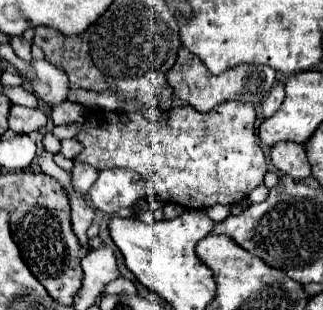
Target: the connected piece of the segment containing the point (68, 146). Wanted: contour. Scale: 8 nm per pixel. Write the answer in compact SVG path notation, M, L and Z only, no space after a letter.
M71 138L71 140L61 140L61 154L63 154L65 158L75 160L77 154L81 154L81 150L83 150L83 146L81 146L79 140L75 140L75 138Z

